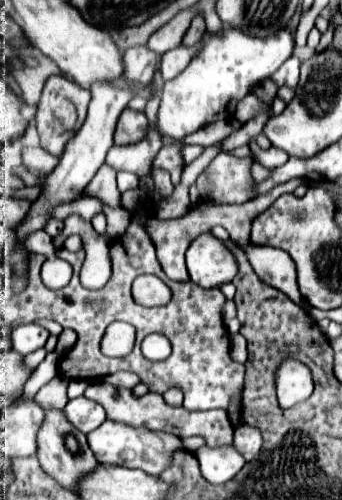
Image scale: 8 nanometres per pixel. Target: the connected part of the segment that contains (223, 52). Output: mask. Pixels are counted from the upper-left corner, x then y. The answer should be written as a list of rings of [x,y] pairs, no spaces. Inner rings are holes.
[[[224,25],[222,35],[204,35],[204,47],[194,55],[188,67],[174,79],[164,83],[162,103],[156,115],[156,123],[148,127],[148,137],[144,141],[118,147],[114,145],[108,151],[106,163],[116,171],[136,173],[140,179],[152,171],[152,161],[162,147],[162,137],[182,139],[218,119],[226,119],[234,113],[236,103],[246,97],[254,85],[258,85],[268,75],[276,73],[278,67],[294,51],[294,33],[284,27],[270,37],[254,37],[242,29],[232,29]]]

